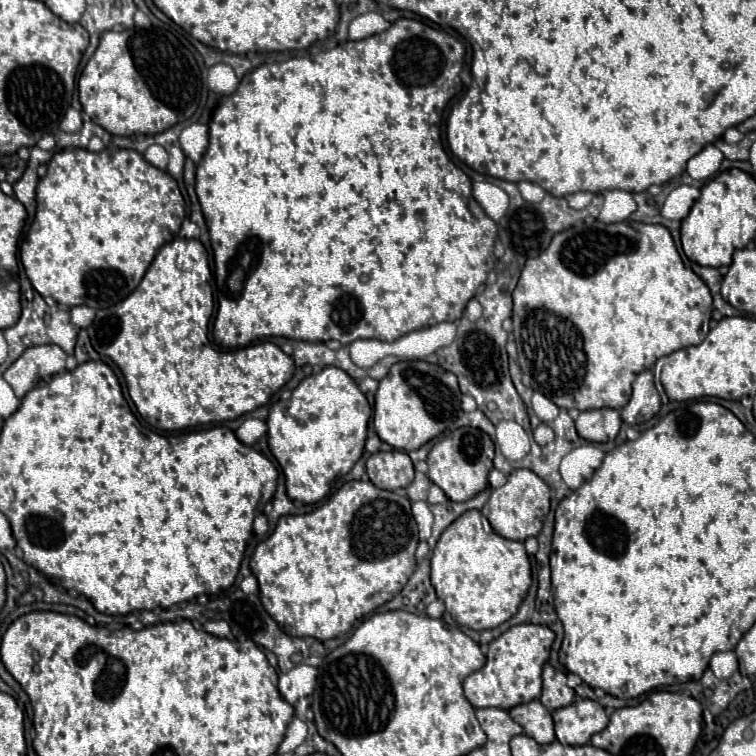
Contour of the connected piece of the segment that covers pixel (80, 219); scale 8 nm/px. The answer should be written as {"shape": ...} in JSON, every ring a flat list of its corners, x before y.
{"shape":[[68,148,68,150,60,150,52,156,52,160,48,162,48,170,46,176,38,182,36,188,36,218,28,230,24,240,20,244,20,261,26,270,26,276,30,278,32,286,36,288,38,294,42,294,44,298,54,298,58,304,64,306,78,306,78,304,86,304,90,308,108,308,112,304,116,304,118,300,122,300,124,296,128,296,142,280,144,272,148,270,148,266,154,260,154,254,158,252,158,248,170,240,174,240,178,236,180,224,186,216,184,212,184,198,180,194,178,184,174,182,174,178,170,178,168,172,158,170,156,166,148,164,144,160,142,154,138,154,136,150,122,150,122,148,104,148,102,152,90,152,84,148]]}

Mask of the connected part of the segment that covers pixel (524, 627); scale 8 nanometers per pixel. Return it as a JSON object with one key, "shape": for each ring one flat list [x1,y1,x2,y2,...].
{"shape":[[518,624,498,636,486,653,486,664,464,680,464,694,474,708,510,710,516,704,540,698,542,666,550,656,554,632,540,624]]}

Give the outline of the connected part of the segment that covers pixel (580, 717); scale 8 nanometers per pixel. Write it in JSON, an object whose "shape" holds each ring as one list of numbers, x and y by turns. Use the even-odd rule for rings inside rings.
{"shape":[[574,700,570,706,552,712,556,738,560,744,582,746,590,742,590,736,602,732,608,726,608,716,604,708,594,700]]}

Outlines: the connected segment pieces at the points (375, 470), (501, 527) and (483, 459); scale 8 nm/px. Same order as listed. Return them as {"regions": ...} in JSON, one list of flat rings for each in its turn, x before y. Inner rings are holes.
{"regions":[[[398,450,372,454,366,460,366,474,370,482,382,490,406,488,414,480,412,460,406,452]],[[520,468,508,476,508,482,504,486,492,490,488,506,490,506,488,520,494,528,494,532,498,532,500,536,504,536,508,540,524,542,530,536,538,536,538,532,542,530,544,518,550,512,550,488,532,470]],[[458,428,444,434,428,454,428,478,444,490,448,500,464,502,488,486,488,472,492,470,494,442,478,428]]]}

